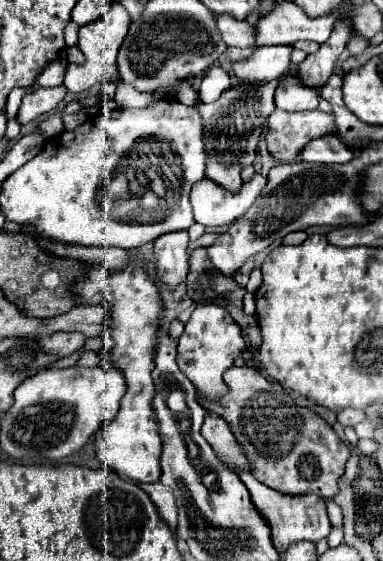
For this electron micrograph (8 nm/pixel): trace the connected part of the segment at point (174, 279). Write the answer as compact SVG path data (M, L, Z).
M170 232L154 240L154 268L158 284L176 288L188 274L188 232Z

